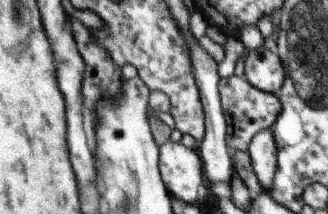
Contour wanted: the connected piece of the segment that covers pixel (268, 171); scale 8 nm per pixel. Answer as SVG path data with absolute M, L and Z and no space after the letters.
M263 130L255 135L248 145L247 152L257 179L264 190L269 190L278 166L278 149L272 131Z

